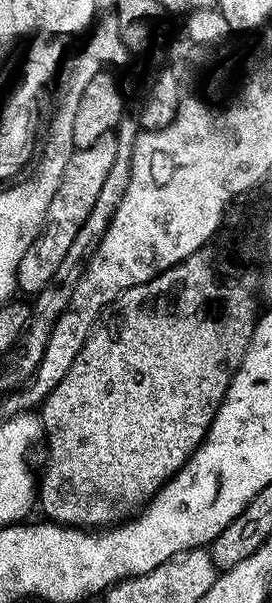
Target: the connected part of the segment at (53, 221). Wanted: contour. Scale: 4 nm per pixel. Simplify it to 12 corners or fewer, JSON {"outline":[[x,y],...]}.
{"outline":[[117,141],[76,149],[43,231],[18,265],[18,289],[55,280],[117,159]]}

